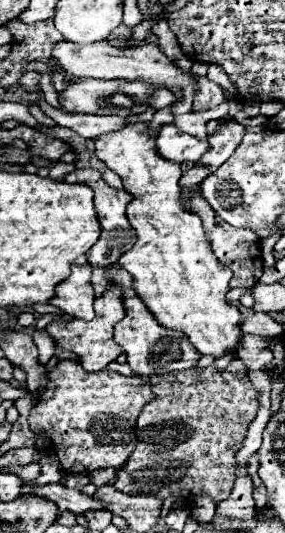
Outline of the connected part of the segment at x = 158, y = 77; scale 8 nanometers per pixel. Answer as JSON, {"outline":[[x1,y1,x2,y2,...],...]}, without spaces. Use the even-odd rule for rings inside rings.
{"outline":[[69,41,55,43,53,47,55,59,63,65,63,69,69,75,75,77,91,77,91,79,133,79,133,81,145,81,153,85,165,85,167,89,173,87,183,87,183,101,175,101,171,111,175,115,189,113,191,111,191,99,195,95,195,77,191,73,183,73,177,69,171,59,167,59,157,45,143,43,139,47,129,47,129,49,115,49,107,41,95,43,95,45,75,45]]}

